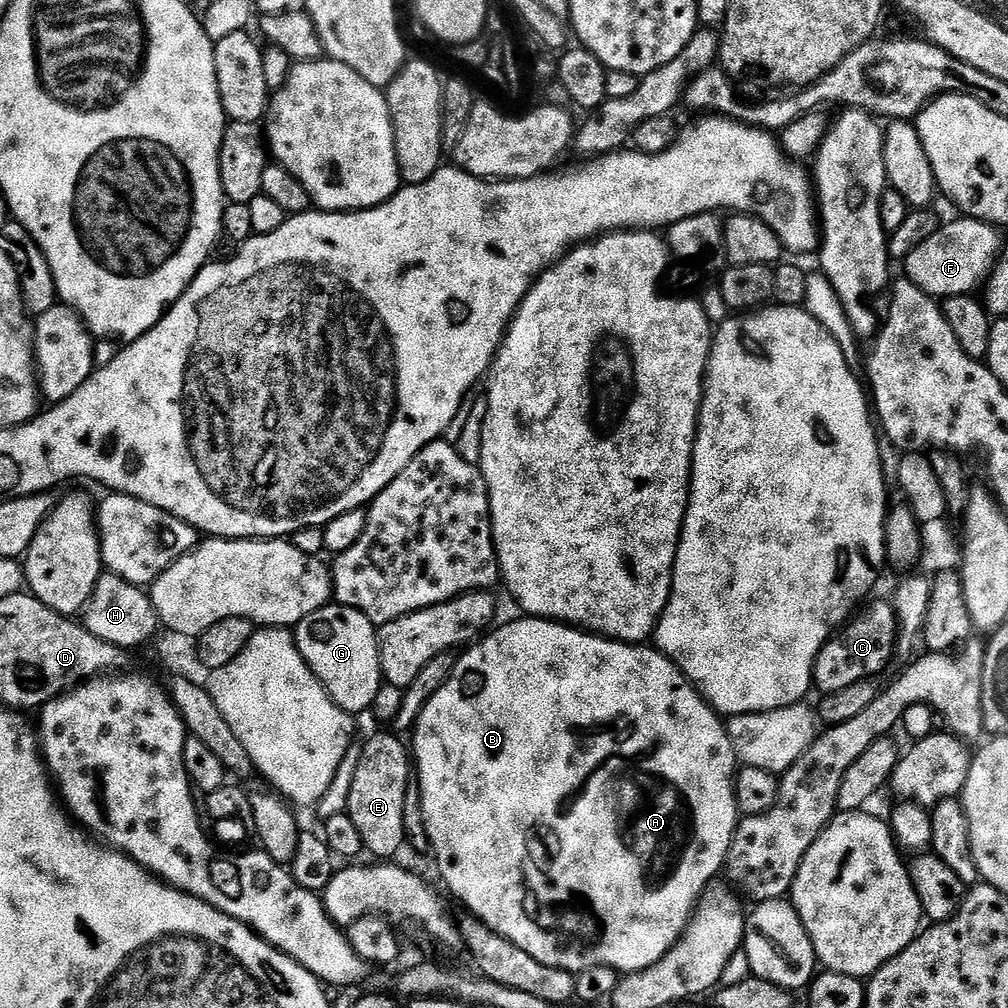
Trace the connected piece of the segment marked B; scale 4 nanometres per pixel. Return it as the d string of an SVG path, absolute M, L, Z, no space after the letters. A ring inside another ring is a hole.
M520 618L524 620L512 620L509 624L504 624L501 626L497 632L489 631L487 635L483 637L479 642L473 643L471 647L467 649L468 653L463 657L462 655L457 659L456 665L452 667L451 672L447 673L444 685L440 689L433 691L429 695L428 701L424 703L424 707L420 709L420 715L416 717L416 722L414 725L414 731L416 733L412 736L412 744L410 740L410 748L414 753L414 772L416 772L420 777L418 777L418 783L420 786L420 801L422 802L422 814L424 815L424 825L426 826L426 834L428 835L428 842L430 845L431 855L436 855L436 868L440 871L440 876L444 879L444 884L485 924L487 931L489 933L498 935L503 938L503 940L510 941L514 946L518 946L520 938L522 938L522 944L524 944L524 938L526 938L526 924L528 924L528 916L532 914L532 910L536 912L536 894L556 894L558 888L562 888L564 884L562 882L590 882L590 884L596 884L598 882L598 894L602 896L612 896L616 898L618 904L622 904L622 914L624 914L624 924L648 924L648 940L656 940L656 956L658 959L662 959L663 956L674 947L675 944L679 943L680 937L683 935L685 928L687 927L689 921L693 916L693 912L696 911L696 906L700 900L700 896L704 892L704 888L707 887L709 883L715 881L717 877L721 875L722 869L725 867L726 861L728 859L728 851L730 850L730 842L732 841L732 836L736 832L736 825L738 823L738 813L736 810L736 774L738 771L738 761L736 758L736 751L734 746L730 742L728 737L728 730L725 721L721 719L718 715L716 709L709 706L706 703L703 696L700 695L695 684L691 680L685 678L680 672L680 669L676 667L674 661L670 657L661 654L655 647L652 646L641 646L638 644L626 644L618 640L610 640L603 636L597 636L587 630L581 630L575 626L569 626L567 624L561 624L555 620L546 620L543 618ZM656 746L656 754L652 756L652 762L648 764L650 768L643 768L640 772L641 777L644 778L655 778L660 780L665 780L668 783L667 787L669 789L675 790L679 793L679 796L683 799L689 794L690 798L693 799L693 805L691 809L696 811L696 837L691 839L694 842L692 849L689 850L687 858L682 858L675 865L676 873L665 882L661 888L648 888L648 884L644 881L644 872L646 872L645 865L641 864L633 855L629 855L626 847L626 838L624 837L624 831L632 820L633 811L633 799L636 792L639 790L639 786L642 782L616 782L618 780L618 748L632 748L632 752L638 752L642 748L652 748Z

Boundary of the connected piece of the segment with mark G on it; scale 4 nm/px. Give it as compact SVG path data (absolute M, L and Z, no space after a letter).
M330 602L325 608L314 610L314 614L302 618L302 622L295 625L294 635L298 650L307 662L308 669L319 678L321 686L328 692L328 697L343 712L349 714L367 713L371 709L382 683L377 625L372 624L370 618L366 618L366 614L359 612L356 608L347 608L345 604Z

